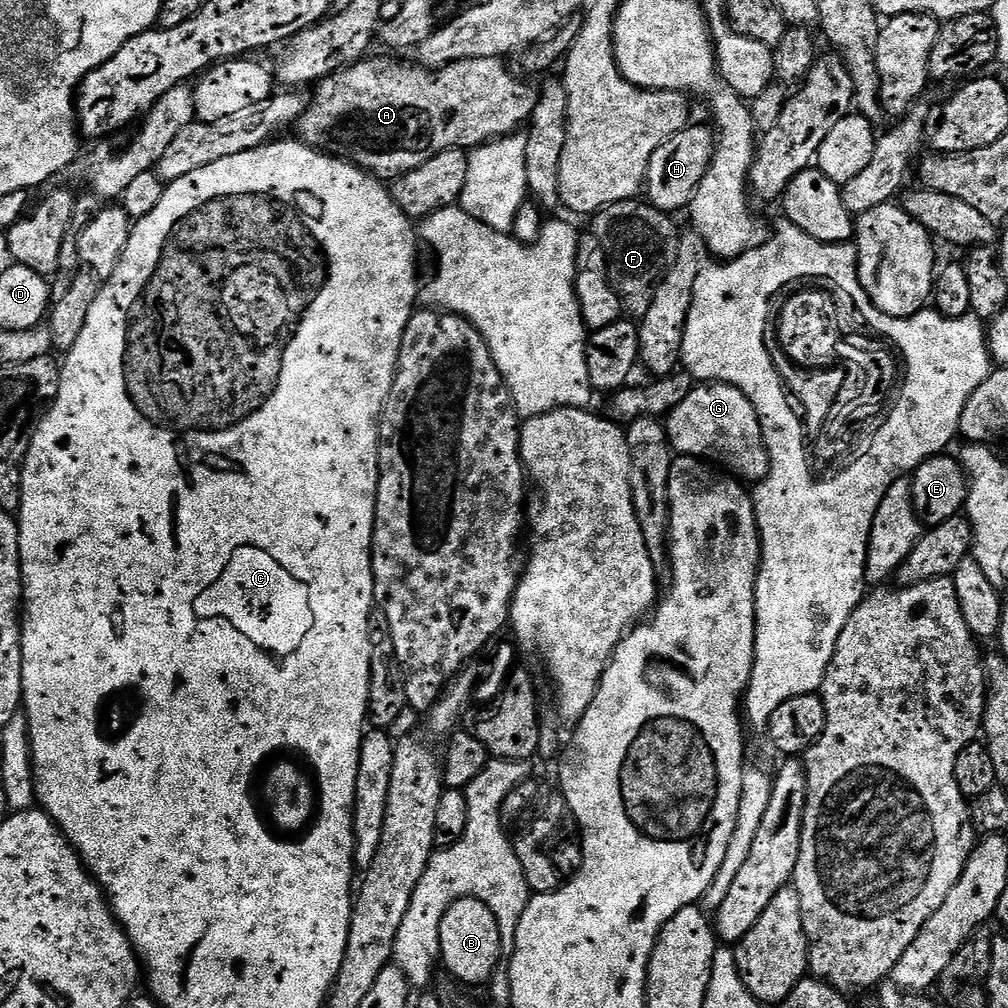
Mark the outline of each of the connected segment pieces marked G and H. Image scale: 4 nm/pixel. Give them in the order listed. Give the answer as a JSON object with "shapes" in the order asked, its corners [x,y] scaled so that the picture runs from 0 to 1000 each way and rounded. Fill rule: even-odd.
{"shapes":[[[[698,379],[688,384],[681,399],[663,410],[661,424],[664,438],[676,452],[689,452],[691,456],[713,462],[719,469],[746,482],[762,473],[764,454],[754,412],[748,407],[744,395],[728,383]]],[[[705,126],[702,127],[679,127],[666,135],[660,143],[653,145],[653,149],[649,149],[639,178],[642,201],[664,212],[672,212],[678,206],[680,209],[686,203],[687,193],[692,188],[696,177],[706,163],[708,131]]]]}

